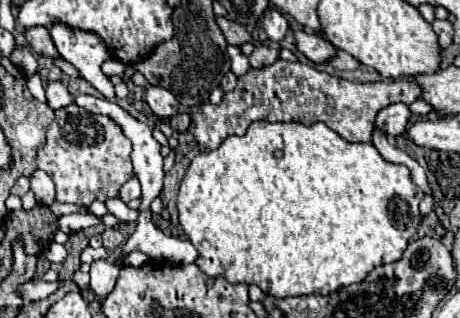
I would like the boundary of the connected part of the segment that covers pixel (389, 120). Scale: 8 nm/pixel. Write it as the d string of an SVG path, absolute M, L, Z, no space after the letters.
M391 104L383 108L375 118L375 128L379 128L385 136L401 136L411 118L411 112L405 104Z

